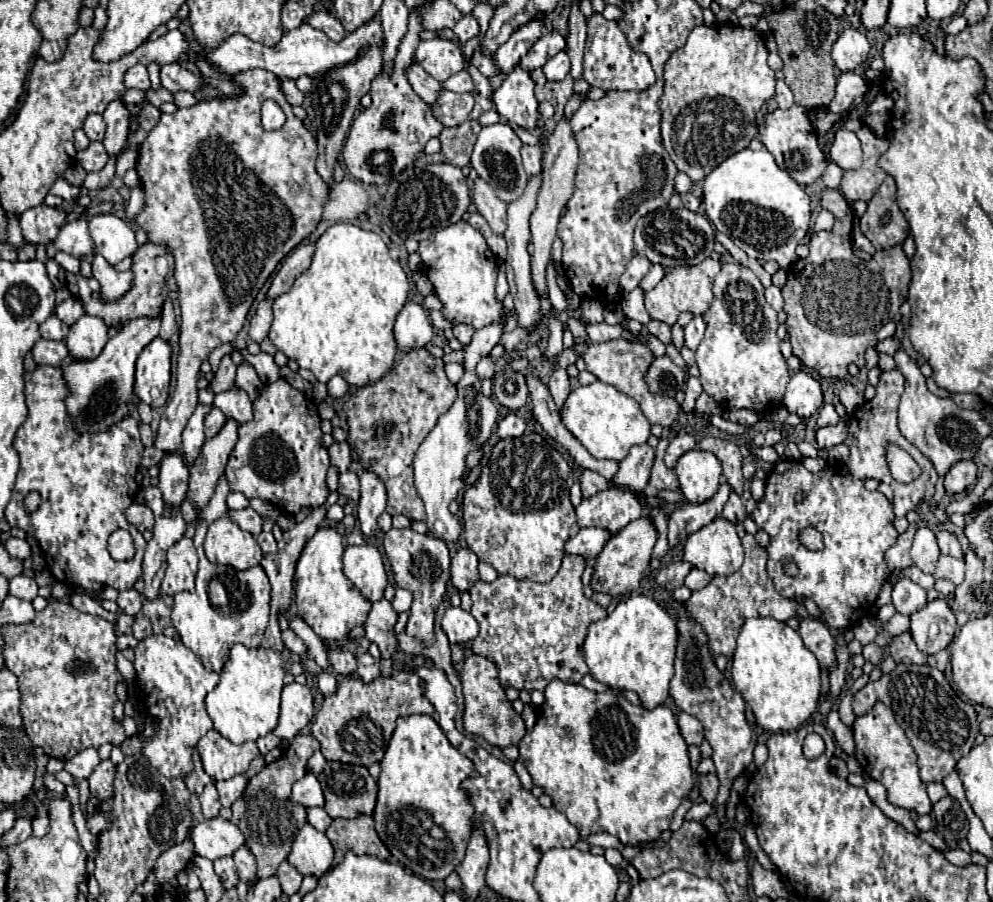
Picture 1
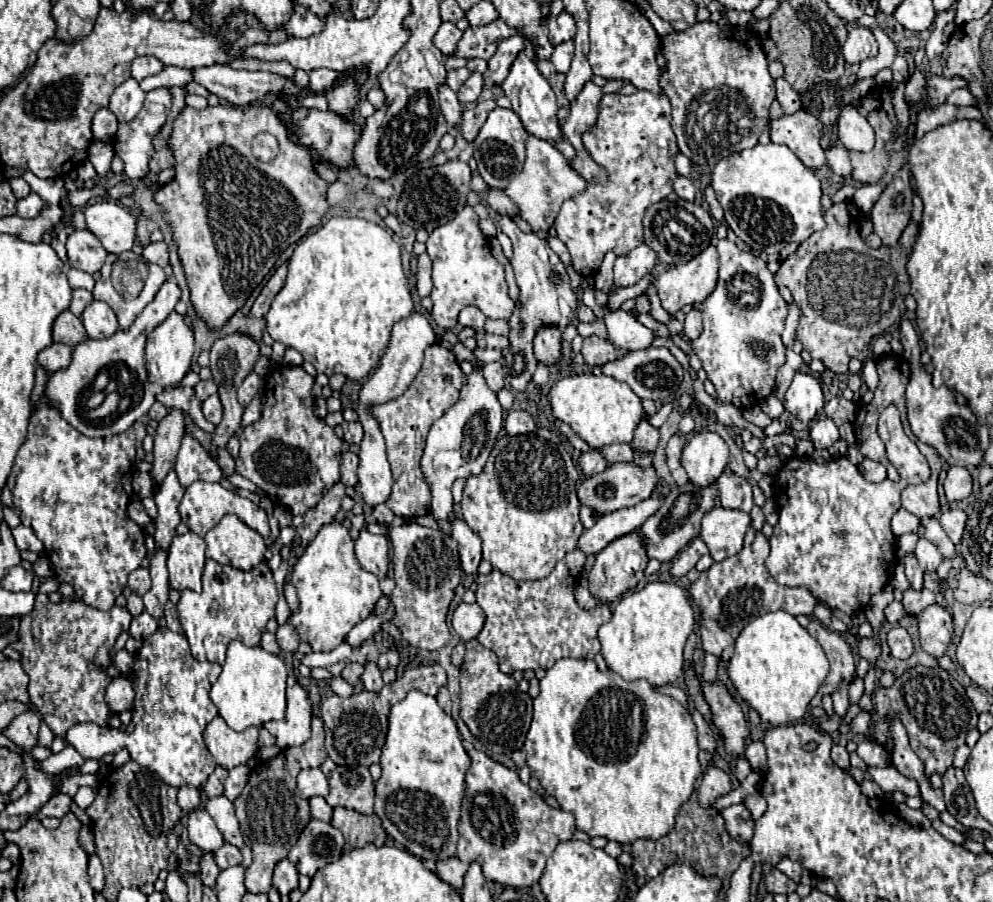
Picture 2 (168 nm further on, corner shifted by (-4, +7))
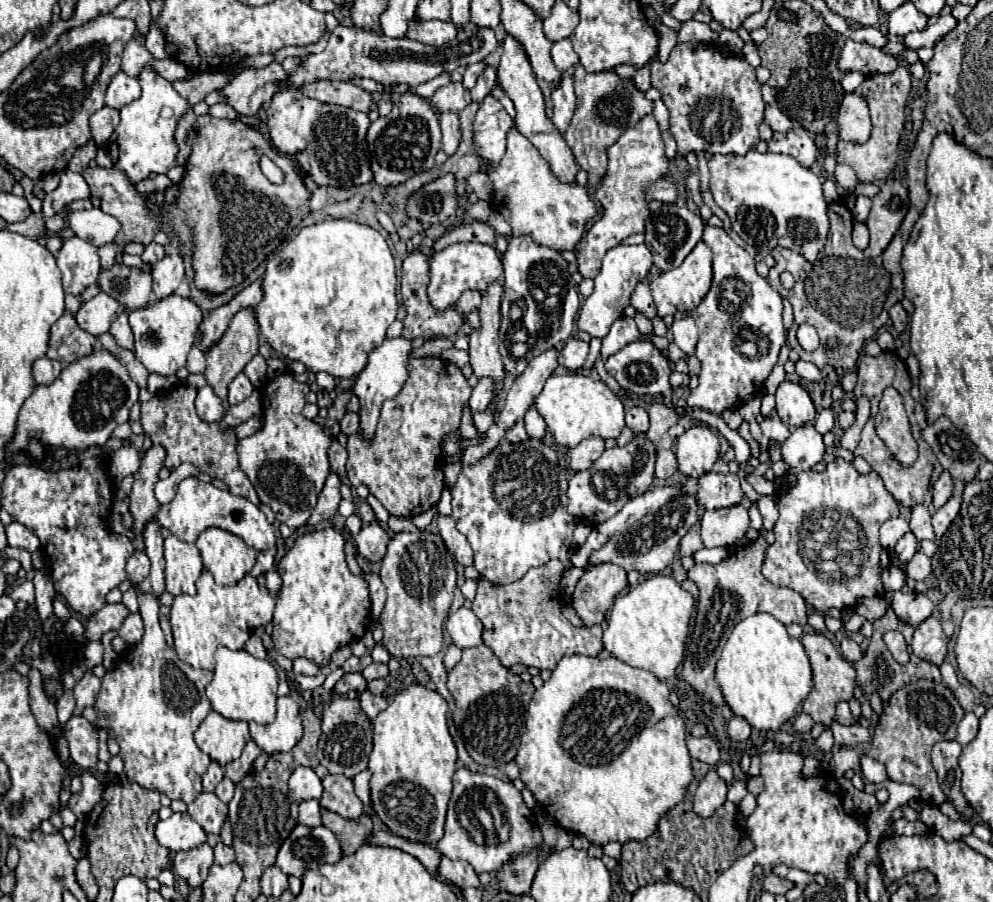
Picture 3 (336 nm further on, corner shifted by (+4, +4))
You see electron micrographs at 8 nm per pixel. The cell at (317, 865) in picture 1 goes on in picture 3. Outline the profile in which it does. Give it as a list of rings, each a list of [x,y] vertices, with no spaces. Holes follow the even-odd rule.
[[[296,825],[278,851],[276,867],[286,875],[302,877],[306,869],[318,869],[320,865],[336,863],[340,859],[342,849],[330,829],[324,825],[316,829]]]

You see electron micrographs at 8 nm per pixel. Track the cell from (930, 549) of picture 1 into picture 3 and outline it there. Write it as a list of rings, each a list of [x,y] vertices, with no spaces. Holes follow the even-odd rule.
[[[918,551],[918,553],[910,559],[910,563],[904,563],[904,565],[900,565],[900,567],[904,569],[906,577],[912,579],[912,581],[924,581],[924,579],[930,575],[930,571],[932,571],[930,559],[928,559],[922,551]]]

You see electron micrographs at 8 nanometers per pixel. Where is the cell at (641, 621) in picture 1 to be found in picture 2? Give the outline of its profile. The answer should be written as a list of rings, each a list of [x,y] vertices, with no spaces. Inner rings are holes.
[[[650,582],[642,590],[626,592],[612,610],[610,622],[598,628],[600,654],[624,680],[644,678],[654,686],[672,684],[682,676],[682,650],[692,630],[694,610],[684,590],[668,582]]]

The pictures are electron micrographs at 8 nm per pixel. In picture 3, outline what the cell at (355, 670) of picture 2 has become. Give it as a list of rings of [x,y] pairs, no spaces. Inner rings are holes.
[[[346,673],[344,675],[344,695],[348,691],[364,691],[366,689],[366,679],[360,673]]]

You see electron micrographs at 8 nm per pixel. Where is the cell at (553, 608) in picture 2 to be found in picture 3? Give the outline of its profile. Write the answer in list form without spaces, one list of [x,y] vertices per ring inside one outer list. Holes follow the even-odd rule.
[[[548,561],[546,565],[532,567],[522,579],[508,583],[508,585],[490,585],[486,579],[478,579],[478,593],[472,603],[474,615],[484,623],[484,645],[488,645],[494,655],[500,659],[504,667],[512,667],[516,663],[524,663],[528,667],[536,669],[554,669],[558,659],[566,655],[590,655],[596,657],[604,647],[602,647],[602,629],[578,629],[574,627],[562,613],[560,613],[560,577],[562,573],[570,567],[570,561]]]

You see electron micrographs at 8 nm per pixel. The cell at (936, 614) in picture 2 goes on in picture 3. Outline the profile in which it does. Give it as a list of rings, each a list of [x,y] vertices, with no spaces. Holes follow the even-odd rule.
[[[932,615],[916,627],[916,633],[912,639],[912,651],[920,659],[926,659],[934,665],[942,665],[946,647],[948,647],[948,637],[944,635],[938,617]]]

